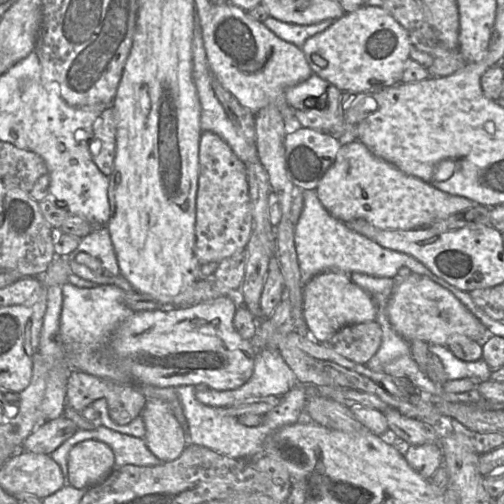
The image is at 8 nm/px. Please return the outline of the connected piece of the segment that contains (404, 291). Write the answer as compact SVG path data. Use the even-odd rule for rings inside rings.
M410 273L396 279L387 304L393 329L406 341L421 340L429 345L445 345L455 334L482 342L487 338L485 326L447 289L426 276Z

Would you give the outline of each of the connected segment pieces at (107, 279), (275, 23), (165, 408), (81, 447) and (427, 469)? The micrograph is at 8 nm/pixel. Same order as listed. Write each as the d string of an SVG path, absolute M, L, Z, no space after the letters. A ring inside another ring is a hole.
M107 226L95 227L86 237L82 238L78 247L67 256L70 269L80 278L96 285L112 284L124 292L135 292L132 285L120 274L120 269ZM79 253L86 253L100 260L104 274L95 274L87 266L76 261Z
M268 16L263 23L282 40L302 47L308 38L324 31L332 25L335 20L336 19L326 19L316 24L298 25L286 23Z
M149 399L141 416L149 450L162 462L176 459L186 447L186 438L170 407L159 399Z
M84 440L68 456L68 483L77 489L88 489L102 482L114 470L114 453L104 442Z
M439 443L403 446L403 456L410 467L426 480L443 464Z

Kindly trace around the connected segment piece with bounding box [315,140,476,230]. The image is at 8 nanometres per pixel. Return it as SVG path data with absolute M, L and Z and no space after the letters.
M358 140L342 144L335 161L315 190L326 210L343 223L363 219L382 230L428 227L476 205L465 197L448 194L402 172L395 165L375 156Z

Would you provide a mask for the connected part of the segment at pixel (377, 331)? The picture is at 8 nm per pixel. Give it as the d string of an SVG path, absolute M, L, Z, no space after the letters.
M376 322L347 325L322 342L324 347L357 364L366 364L378 351L382 329Z

